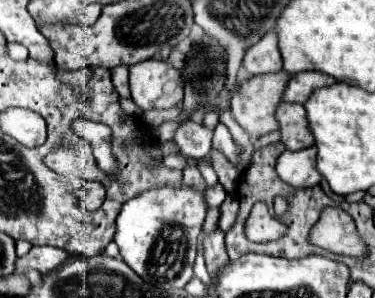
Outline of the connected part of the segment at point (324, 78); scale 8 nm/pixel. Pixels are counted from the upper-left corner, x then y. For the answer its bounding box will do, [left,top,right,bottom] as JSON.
[284,71,336,103]

